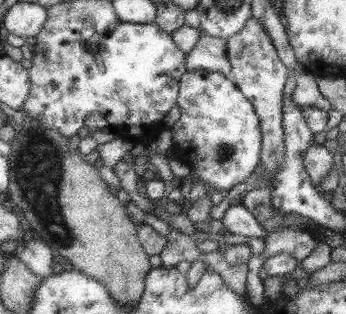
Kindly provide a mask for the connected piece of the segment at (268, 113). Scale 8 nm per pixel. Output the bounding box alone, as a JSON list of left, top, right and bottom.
[226,16,319,238]

